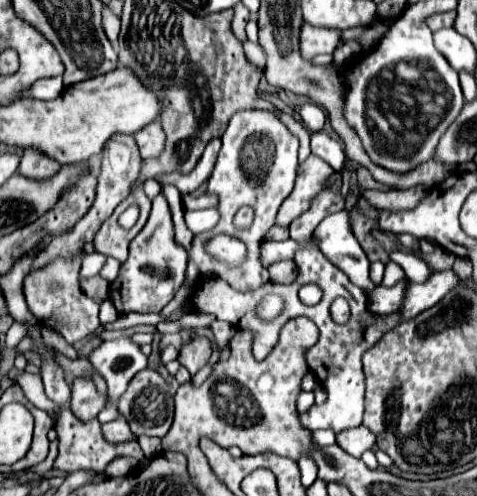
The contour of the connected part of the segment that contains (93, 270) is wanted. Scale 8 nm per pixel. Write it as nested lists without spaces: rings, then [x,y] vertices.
[[[85,254],[83,256],[83,268],[81,268],[81,278],[85,276],[95,276],[101,272],[107,256],[103,254]]]

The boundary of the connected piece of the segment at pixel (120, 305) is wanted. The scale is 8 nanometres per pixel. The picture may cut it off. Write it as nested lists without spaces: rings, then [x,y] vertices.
[[[161,192],[153,198],[153,208],[147,224],[129,246],[127,262],[121,264],[117,280],[111,282],[109,300],[113,302],[119,314],[161,312],[173,300],[179,286],[185,282],[185,268],[187,268],[187,250],[175,242],[169,204]]]

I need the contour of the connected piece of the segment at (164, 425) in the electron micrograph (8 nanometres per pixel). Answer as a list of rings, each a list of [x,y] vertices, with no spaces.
[[[145,368],[137,372],[135,378],[129,382],[127,392],[119,400],[119,412],[127,418],[127,424],[131,426],[133,434],[163,438],[173,422],[173,394],[169,392],[167,382],[155,370]]]

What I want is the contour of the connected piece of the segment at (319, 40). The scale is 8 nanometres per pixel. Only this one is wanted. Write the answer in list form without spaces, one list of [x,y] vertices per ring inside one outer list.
[[[307,22],[301,28],[301,56],[305,60],[311,60],[317,54],[333,54],[339,42],[341,42],[341,30],[315,28]]]

